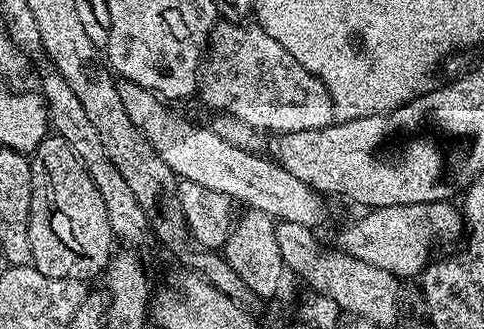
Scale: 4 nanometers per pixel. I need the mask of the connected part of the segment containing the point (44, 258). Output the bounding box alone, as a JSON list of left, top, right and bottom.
[30,136,114,280]

